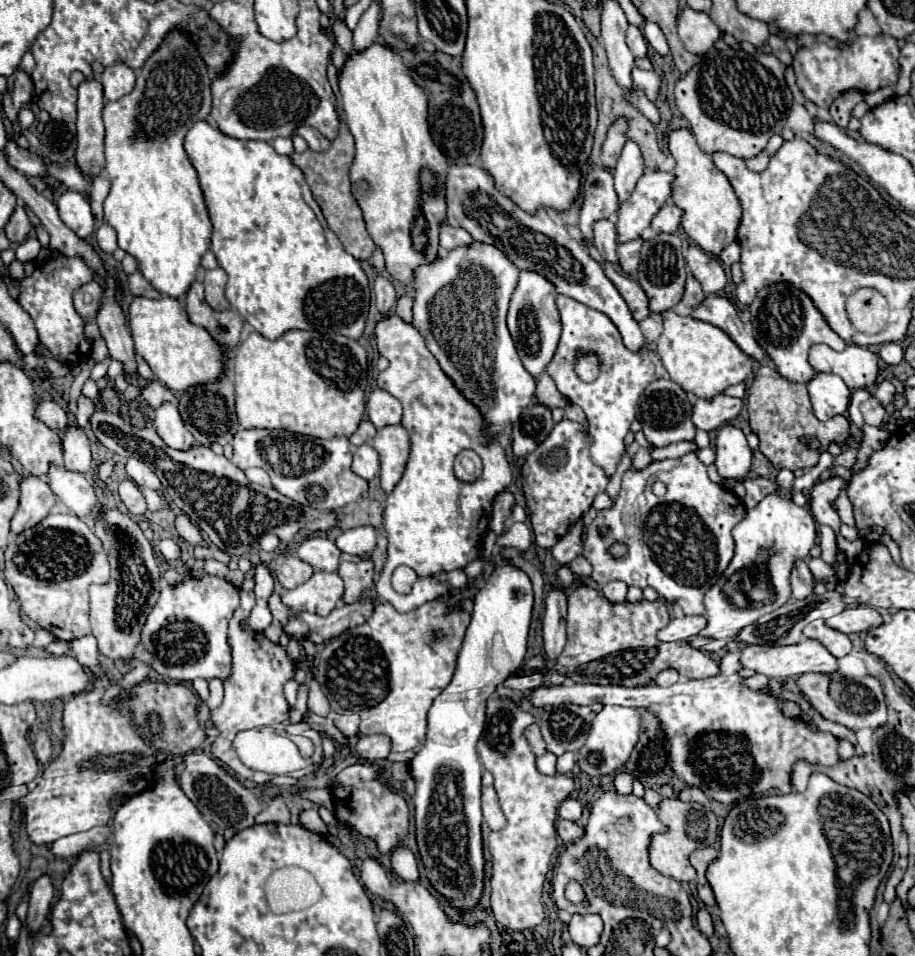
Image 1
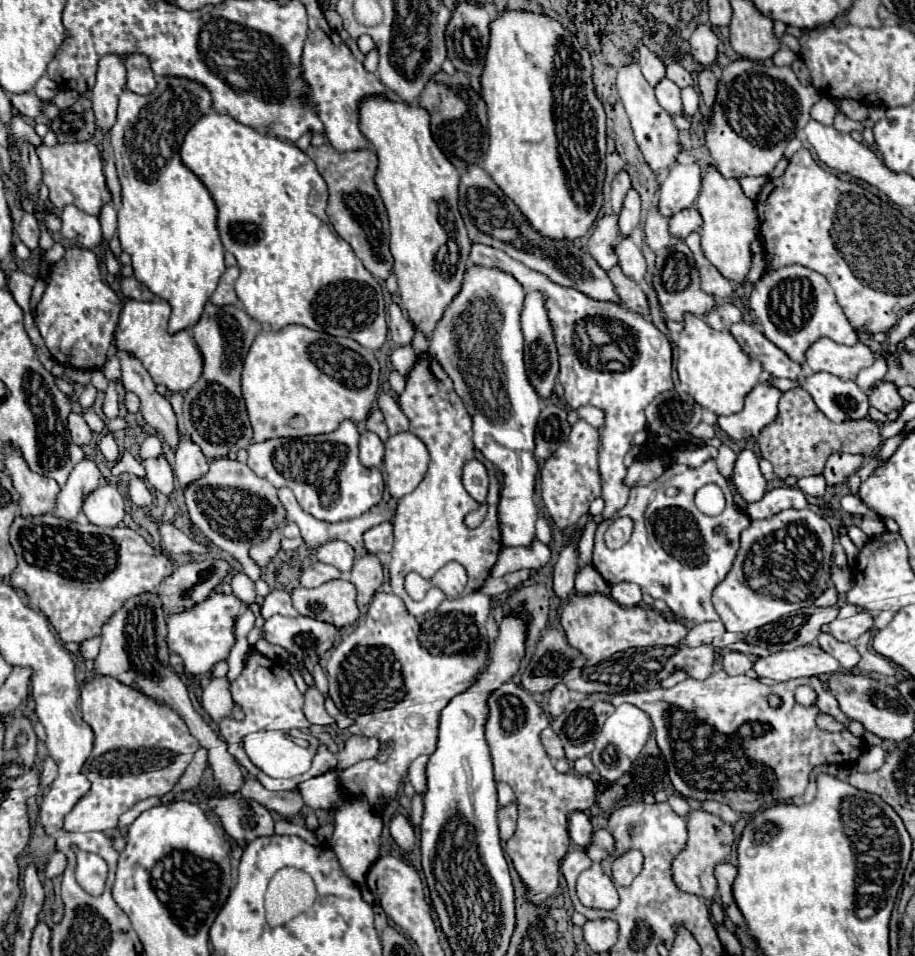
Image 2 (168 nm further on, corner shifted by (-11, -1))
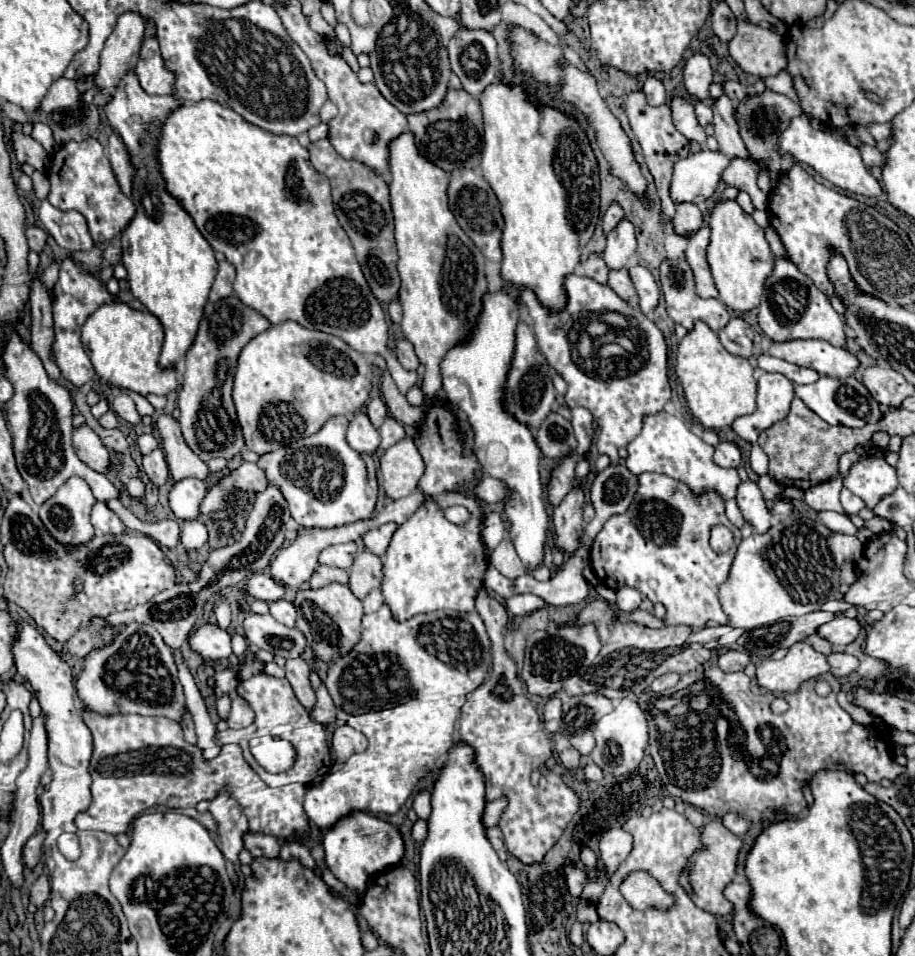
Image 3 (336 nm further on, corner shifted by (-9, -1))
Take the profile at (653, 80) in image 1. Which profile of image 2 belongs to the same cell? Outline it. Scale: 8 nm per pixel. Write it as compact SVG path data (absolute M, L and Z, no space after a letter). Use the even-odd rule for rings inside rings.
M662 79L656 87L654 87L656 99L658 103L668 111L668 113L678 113L682 115L682 99L680 99L680 87L676 83L672 83L670 79Z

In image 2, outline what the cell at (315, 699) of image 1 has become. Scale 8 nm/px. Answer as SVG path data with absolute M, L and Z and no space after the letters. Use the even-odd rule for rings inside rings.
M316 663L316 665L314 665L314 673L312 673L312 677L314 677L314 681L316 681L318 691L320 691L322 695L326 695L326 697L328 697L328 677L326 677L324 669L320 667L320 663Z

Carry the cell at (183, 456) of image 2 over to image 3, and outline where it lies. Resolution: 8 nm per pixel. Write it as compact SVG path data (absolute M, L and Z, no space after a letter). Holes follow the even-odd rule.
M184 479L170 491L170 509L182 521L196 521L200 515L200 503L206 497L206 483L198 479Z

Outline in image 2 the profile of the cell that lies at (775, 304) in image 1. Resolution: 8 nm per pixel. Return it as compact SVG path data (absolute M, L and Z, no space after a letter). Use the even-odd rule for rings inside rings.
M788 265L764 275L754 285L750 307L762 323L762 333L800 365L806 363L806 349L820 337L828 337L840 345L856 345L860 341L838 305L830 283L820 273L800 265Z

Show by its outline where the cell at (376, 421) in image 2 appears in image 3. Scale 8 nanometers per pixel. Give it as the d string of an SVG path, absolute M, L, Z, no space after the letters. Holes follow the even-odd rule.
M376 397L376 399L372 399L372 401L368 403L366 413L368 413L370 421L374 423L374 427L380 427L380 425L384 423L384 419L388 417L388 407L386 407L386 403L384 403L380 397Z

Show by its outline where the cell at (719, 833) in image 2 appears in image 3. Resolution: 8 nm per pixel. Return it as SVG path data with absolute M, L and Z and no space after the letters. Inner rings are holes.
M712 819L702 829L702 843L706 845L706 849L692 855L686 871L682 873L682 887L688 887L686 891L690 891L694 903L704 911L714 915L728 915L732 913L734 907L724 897L724 887L732 883L736 875L736 863L738 863L738 853L742 849L742 839L732 831L728 831L720 819Z

